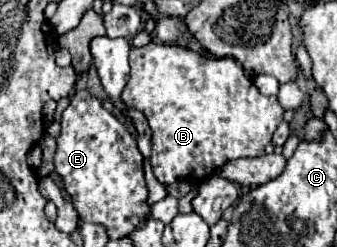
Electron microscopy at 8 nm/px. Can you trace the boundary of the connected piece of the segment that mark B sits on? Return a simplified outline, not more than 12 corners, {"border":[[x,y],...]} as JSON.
{"border":[[130,51],[152,171],[198,185],[282,123],[242,65]]}

